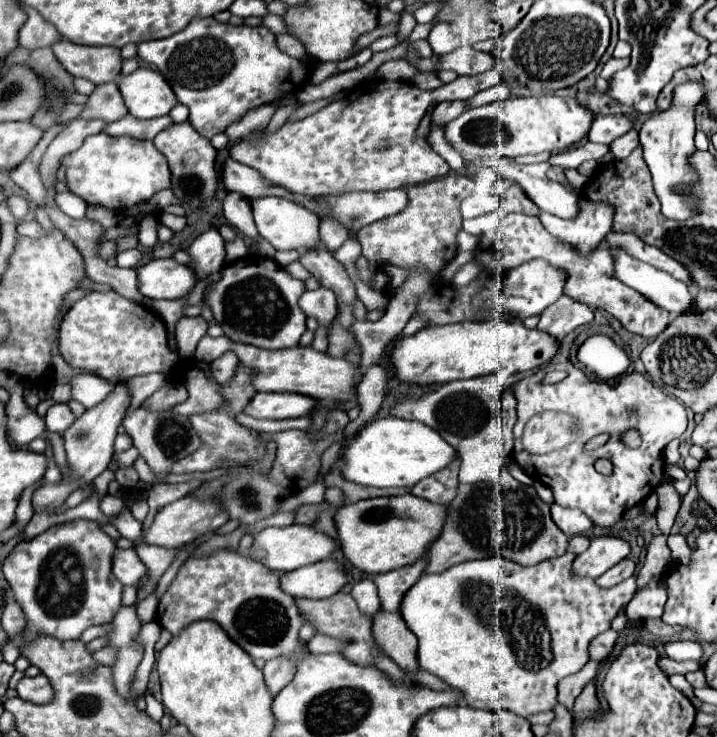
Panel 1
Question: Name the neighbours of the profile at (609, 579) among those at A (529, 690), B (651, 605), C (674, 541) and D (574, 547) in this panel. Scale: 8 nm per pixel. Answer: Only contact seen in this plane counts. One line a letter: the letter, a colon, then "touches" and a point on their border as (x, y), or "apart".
A: touches (612, 586)
B: apart
C: apart
D: apart

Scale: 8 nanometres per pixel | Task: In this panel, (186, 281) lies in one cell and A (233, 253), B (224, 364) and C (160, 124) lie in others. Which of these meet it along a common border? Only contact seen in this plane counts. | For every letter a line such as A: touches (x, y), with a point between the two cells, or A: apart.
A: apart
B: apart
C: apart

